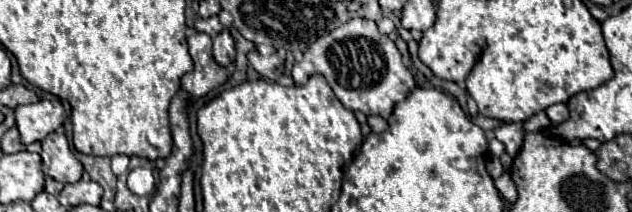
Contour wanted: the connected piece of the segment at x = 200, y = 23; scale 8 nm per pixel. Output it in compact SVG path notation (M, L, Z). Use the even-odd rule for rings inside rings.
M212 16L212 18L198 18L196 22L194 22L194 28L198 30L198 32L204 32L204 34L208 34L208 36L216 36L220 30L222 30L222 24L218 22L218 16Z

